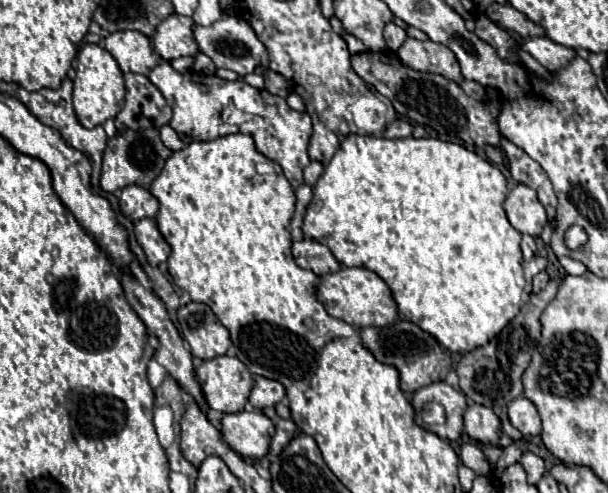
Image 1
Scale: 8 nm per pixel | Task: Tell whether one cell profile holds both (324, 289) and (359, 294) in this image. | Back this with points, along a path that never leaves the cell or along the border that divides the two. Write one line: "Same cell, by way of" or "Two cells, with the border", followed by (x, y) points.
Same cell, by way of (343, 301), (349, 305)

